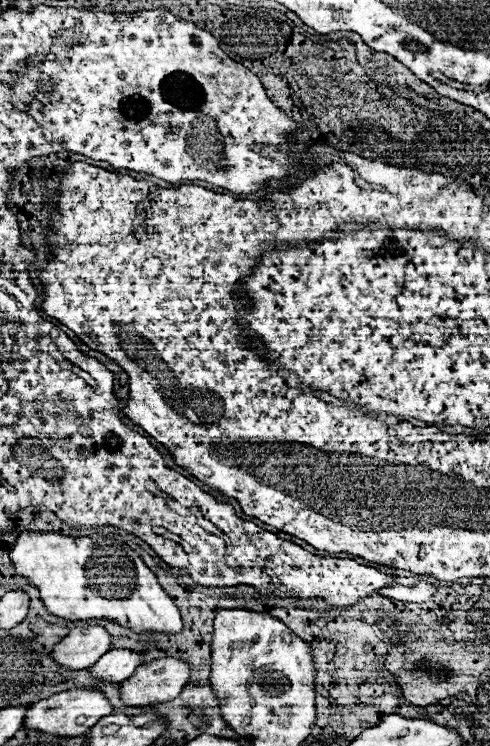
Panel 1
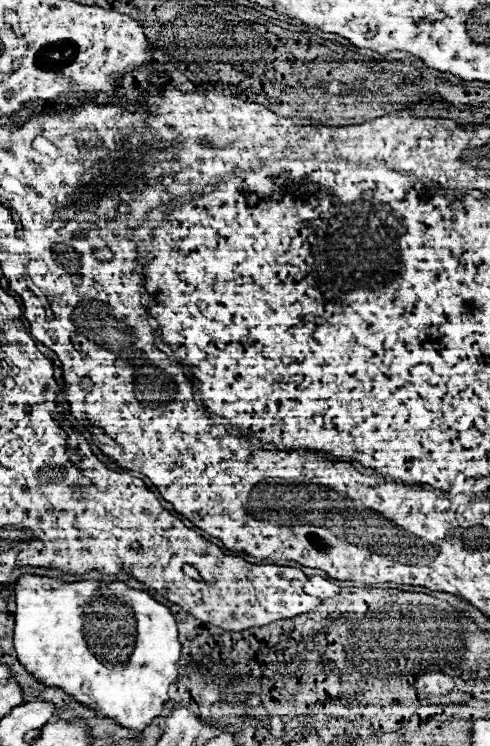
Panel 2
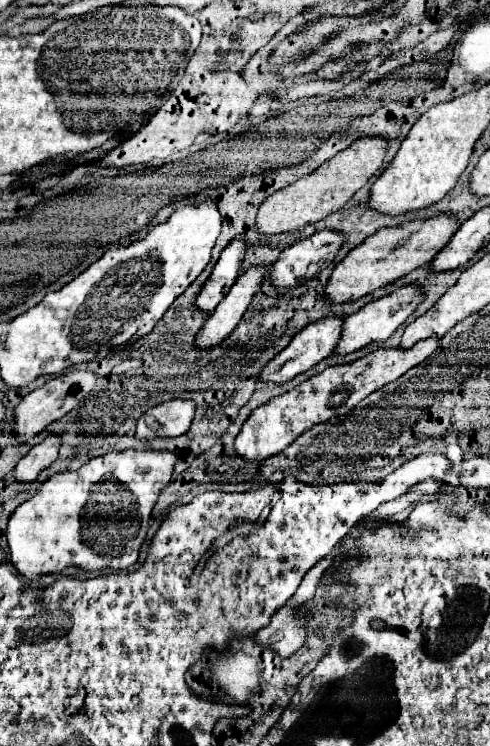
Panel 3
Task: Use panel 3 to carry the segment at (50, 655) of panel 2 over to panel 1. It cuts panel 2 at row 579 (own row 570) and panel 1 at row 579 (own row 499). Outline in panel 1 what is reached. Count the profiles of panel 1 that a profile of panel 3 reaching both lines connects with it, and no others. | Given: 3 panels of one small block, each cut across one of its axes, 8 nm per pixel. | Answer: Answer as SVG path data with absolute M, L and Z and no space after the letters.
M22 530L14 542L14 552L10 548L10 560L12 556L16 572L38 586L40 598L50 614L66 620L110 618L134 632L158 630L176 634L182 630L182 618L174 598L158 584L158 578L142 562L138 552L120 540L104 536L72 538L58 532Z

